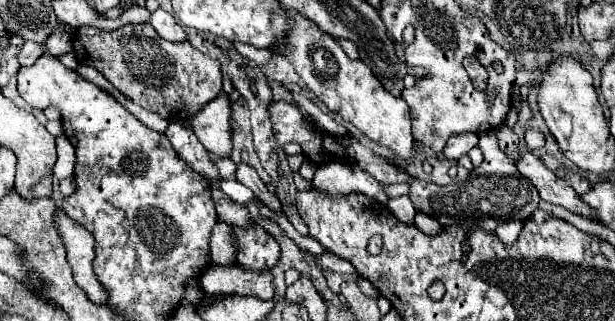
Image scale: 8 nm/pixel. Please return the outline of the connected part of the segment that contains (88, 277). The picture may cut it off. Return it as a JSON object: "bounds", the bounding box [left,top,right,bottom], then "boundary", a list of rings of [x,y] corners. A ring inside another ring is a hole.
{"bounds":[55,209,109,303],"boundary":[[[61,209],[55,215],[55,225],[65,241],[67,257],[69,257],[77,285],[87,293],[87,297],[93,303],[107,303],[109,293],[99,283],[99,279],[95,277],[93,267],[91,267],[95,257],[94,237],[85,233],[85,229],[79,229],[79,225],[75,225],[73,221],[69,221]]]}

